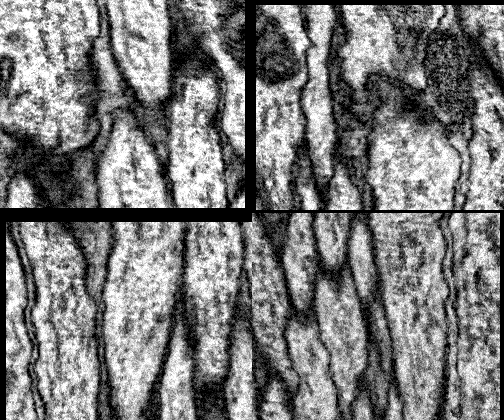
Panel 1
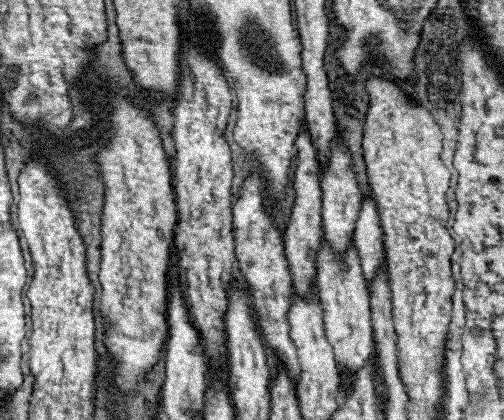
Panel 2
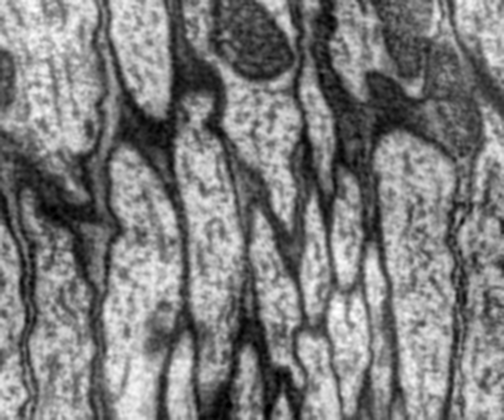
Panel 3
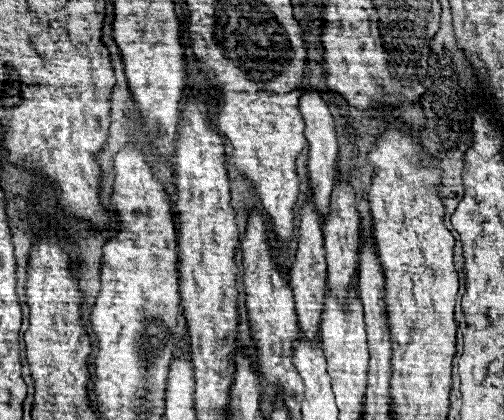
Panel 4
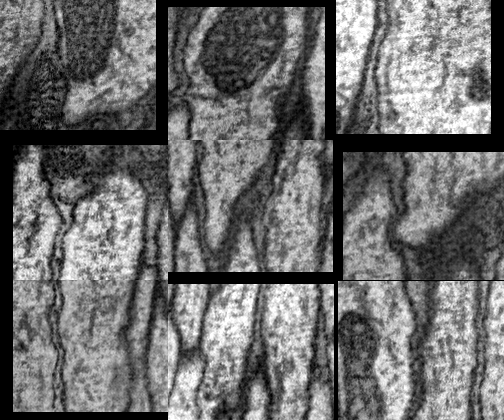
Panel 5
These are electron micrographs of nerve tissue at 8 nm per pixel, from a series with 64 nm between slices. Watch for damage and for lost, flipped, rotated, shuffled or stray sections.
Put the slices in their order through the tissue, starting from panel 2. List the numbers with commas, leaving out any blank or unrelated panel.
2, 1, 3, 4, 5

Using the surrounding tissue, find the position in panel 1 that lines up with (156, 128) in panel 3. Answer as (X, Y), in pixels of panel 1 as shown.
(155, 119)

